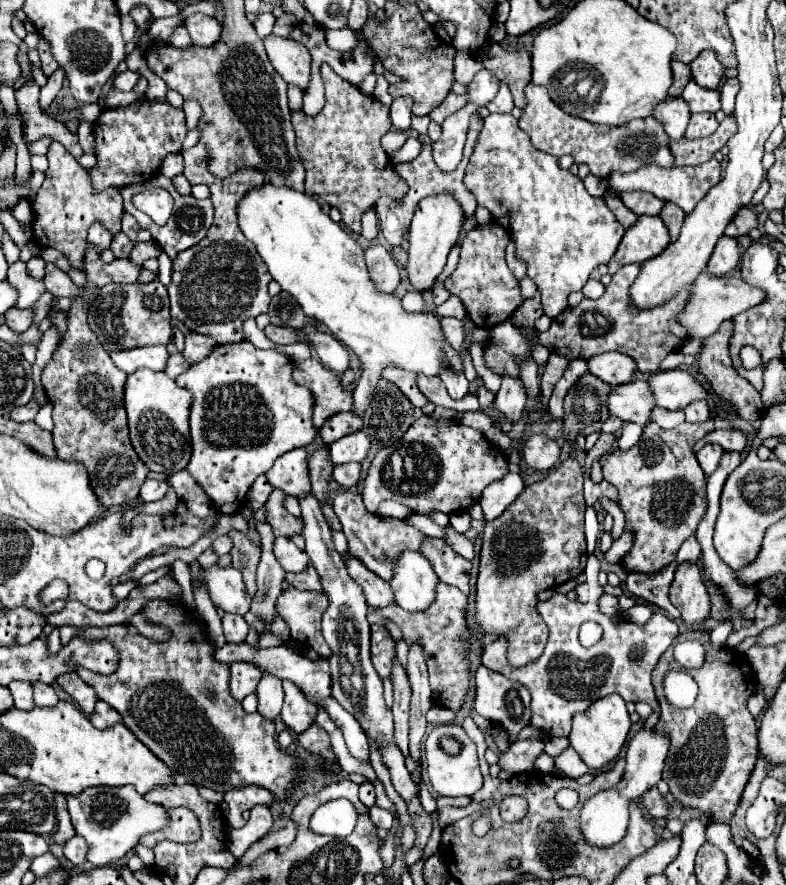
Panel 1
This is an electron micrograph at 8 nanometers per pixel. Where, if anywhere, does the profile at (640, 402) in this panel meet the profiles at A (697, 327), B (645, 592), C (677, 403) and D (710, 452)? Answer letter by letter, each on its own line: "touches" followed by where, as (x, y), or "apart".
A: apart
B: apart
C: touches (650, 391)
D: apart

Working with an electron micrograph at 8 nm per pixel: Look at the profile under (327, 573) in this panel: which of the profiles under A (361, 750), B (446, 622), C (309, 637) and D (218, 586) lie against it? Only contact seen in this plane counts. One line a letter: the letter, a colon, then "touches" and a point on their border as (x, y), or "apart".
A: touches (352, 714)
B: touches (367, 618)
C: touches (320, 623)
D: apart

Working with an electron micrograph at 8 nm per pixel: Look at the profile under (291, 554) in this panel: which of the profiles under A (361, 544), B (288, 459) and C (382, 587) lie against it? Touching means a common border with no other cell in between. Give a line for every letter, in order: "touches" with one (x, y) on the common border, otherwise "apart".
A: apart
B: apart
C: apart

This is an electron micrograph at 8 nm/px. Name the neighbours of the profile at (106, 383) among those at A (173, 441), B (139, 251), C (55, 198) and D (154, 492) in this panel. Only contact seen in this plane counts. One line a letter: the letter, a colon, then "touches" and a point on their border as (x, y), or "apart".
A: touches (128, 427)
B: touches (133, 263)
C: touches (83, 256)
D: touches (140, 488)

